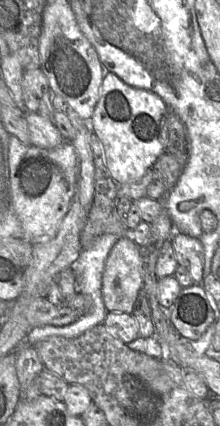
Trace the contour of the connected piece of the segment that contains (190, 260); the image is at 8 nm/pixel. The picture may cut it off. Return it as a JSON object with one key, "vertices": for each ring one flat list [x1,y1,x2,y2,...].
{"vertices":[[178,232,170,237,170,241,179,265,190,271,195,284,201,284,204,278,204,248,201,241]]}

